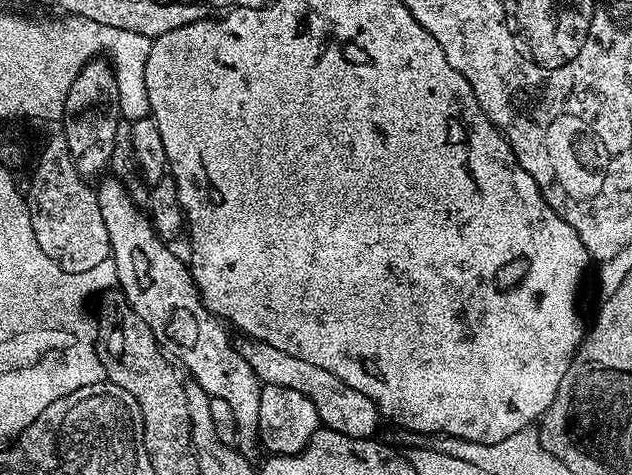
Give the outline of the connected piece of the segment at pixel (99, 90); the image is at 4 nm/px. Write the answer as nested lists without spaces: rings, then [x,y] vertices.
[[[102,58],[92,59],[83,66],[82,72],[75,77],[74,83],[70,86],[70,92],[67,93],[64,112],[60,120],[64,122],[62,133],[66,136],[68,151],[80,174],[85,178],[101,175],[111,165],[117,124],[120,121],[120,93],[116,74],[109,61]]]

